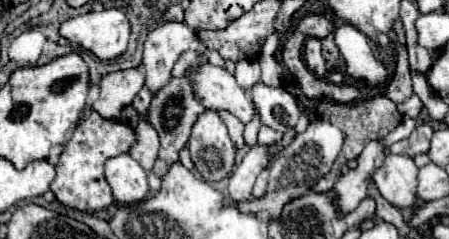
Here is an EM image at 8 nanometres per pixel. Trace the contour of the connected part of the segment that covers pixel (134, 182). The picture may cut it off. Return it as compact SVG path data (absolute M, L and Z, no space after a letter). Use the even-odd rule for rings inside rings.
M120 154L116 158L110 158L104 170L116 202L134 204L142 202L150 194L148 174L136 160L132 160L130 154Z

